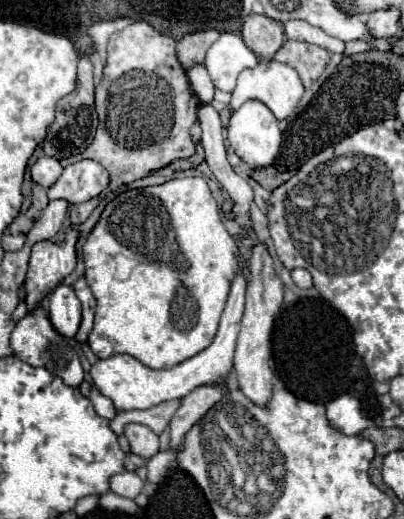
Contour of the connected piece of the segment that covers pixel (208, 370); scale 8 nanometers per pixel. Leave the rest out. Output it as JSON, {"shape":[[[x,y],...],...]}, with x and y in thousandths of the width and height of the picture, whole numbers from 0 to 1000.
{"shape":[[[594,495],[594,526],[584,530],[584,538],[574,545],[569,572],[564,572],[559,595],[550,603],[550,615],[545,615],[545,634],[540,634],[520,669],[485,680],[480,688],[455,692],[446,703],[431,703],[421,711],[371,711],[371,707],[351,703],[347,696],[337,696],[337,688],[327,688],[327,684],[277,684],[267,692],[243,692],[243,699],[228,703],[228,715],[223,715],[233,746],[252,761],[277,769],[277,776],[292,792],[371,788],[391,776],[446,769],[495,742],[554,746],[559,734],[574,723],[574,688],[579,688],[584,649],[589,649],[589,638],[594,638],[599,603],[604,603],[604,565],[609,565],[604,499]]]}

